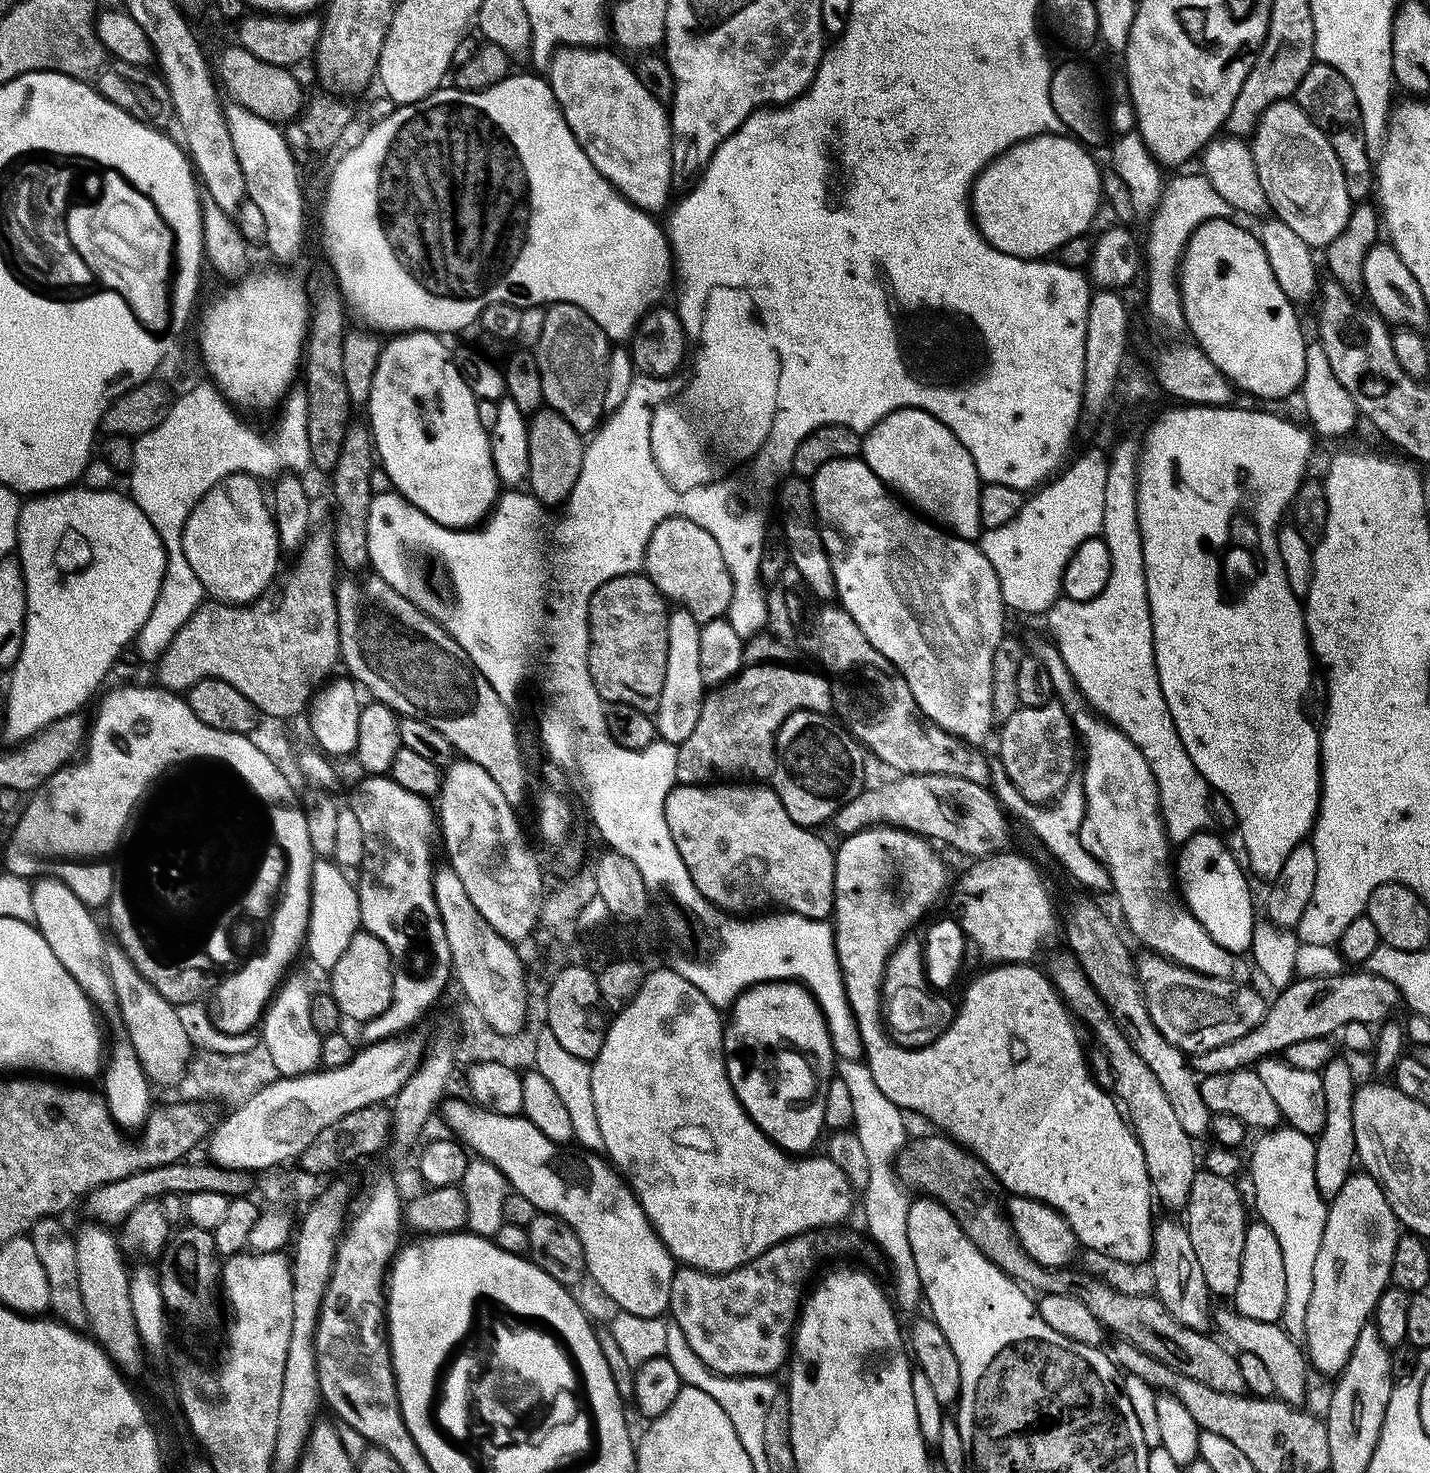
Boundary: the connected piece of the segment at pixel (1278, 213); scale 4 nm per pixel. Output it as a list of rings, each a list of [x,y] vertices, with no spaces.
[[[1291,99],[1274,101],[1260,116],[1250,136],[1250,147],[1254,166],[1258,170],[1258,182],[1262,182],[1268,207],[1278,220],[1285,222],[1298,238],[1316,250],[1325,248],[1342,234],[1354,207],[1346,190],[1342,162],[1338,162],[1338,154],[1334,154],[1334,146],[1330,146],[1324,131],[1304,113],[1299,104]]]

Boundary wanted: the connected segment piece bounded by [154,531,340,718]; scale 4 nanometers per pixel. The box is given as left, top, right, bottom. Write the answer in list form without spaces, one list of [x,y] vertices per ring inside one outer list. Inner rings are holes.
[[[313,531],[295,553],[294,559],[296,561],[285,574],[284,581],[283,576],[279,581],[280,589],[278,584],[275,590],[265,592],[250,604],[200,604],[155,665],[159,687],[180,694],[206,678],[218,678],[246,694],[246,698],[250,698],[265,717],[287,718],[298,715],[300,711],[301,715],[321,685],[333,675],[332,667],[340,660],[336,605],[338,561],[333,533]]]

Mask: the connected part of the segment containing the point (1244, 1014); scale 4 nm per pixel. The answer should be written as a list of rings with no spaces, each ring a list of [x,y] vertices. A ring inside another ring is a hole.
[[[1141,951],[1141,956],[1135,957],[1136,976],[1140,979],[1140,987],[1144,989],[1144,997],[1150,1010],[1150,1018],[1154,1026],[1174,1046],[1178,1046],[1185,1054],[1199,1054],[1206,1050],[1214,1050],[1226,1042],[1234,1042],[1236,1038],[1242,1038],[1244,1034],[1250,1034],[1264,1021],[1266,1000],[1244,982],[1223,980],[1213,976],[1203,976],[1197,972],[1191,972],[1181,964],[1174,964],[1155,952]]]

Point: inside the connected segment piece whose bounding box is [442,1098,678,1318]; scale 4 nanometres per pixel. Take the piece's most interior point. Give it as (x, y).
(624, 1255)

